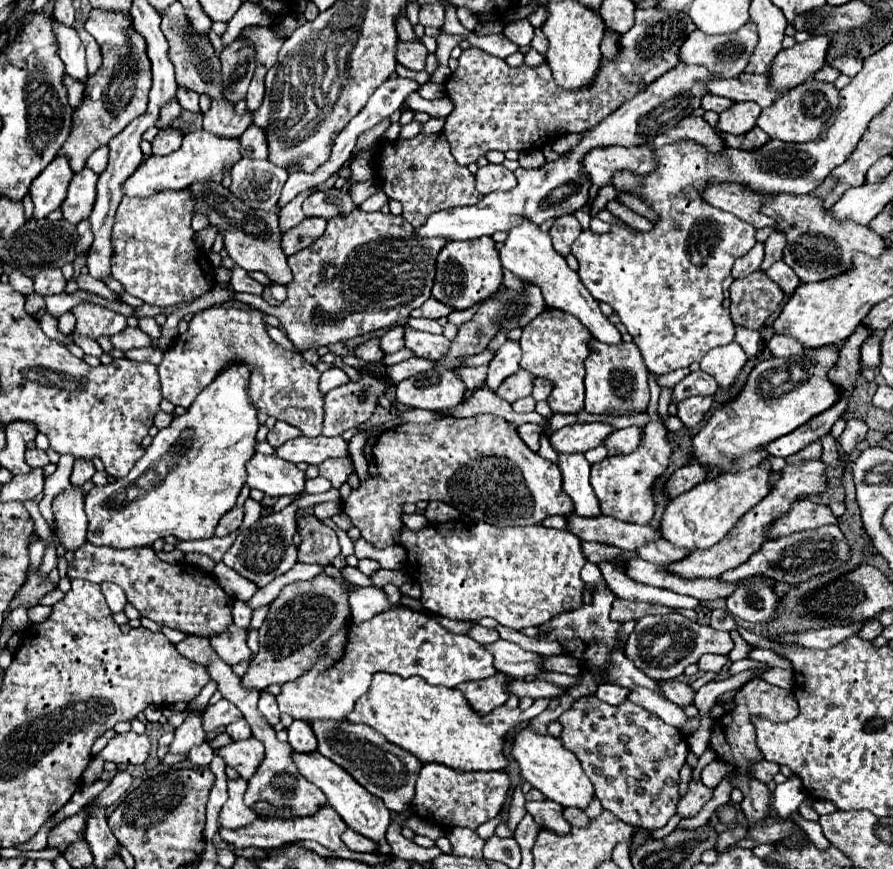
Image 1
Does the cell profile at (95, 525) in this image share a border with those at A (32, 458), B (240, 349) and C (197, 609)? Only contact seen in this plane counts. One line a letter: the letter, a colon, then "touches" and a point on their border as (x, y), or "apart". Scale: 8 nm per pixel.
A: apart
B: touches (218, 375)
C: touches (117, 548)

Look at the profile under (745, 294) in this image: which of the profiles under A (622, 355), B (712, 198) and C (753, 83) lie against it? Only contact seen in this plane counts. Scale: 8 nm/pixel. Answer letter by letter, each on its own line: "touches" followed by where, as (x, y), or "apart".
A: apart
B: apart
C: apart

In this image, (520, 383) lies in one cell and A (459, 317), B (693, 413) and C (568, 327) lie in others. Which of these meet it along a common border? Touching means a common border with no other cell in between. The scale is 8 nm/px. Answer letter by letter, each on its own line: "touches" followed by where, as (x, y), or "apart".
A: apart
B: apart
C: touches (529, 371)

